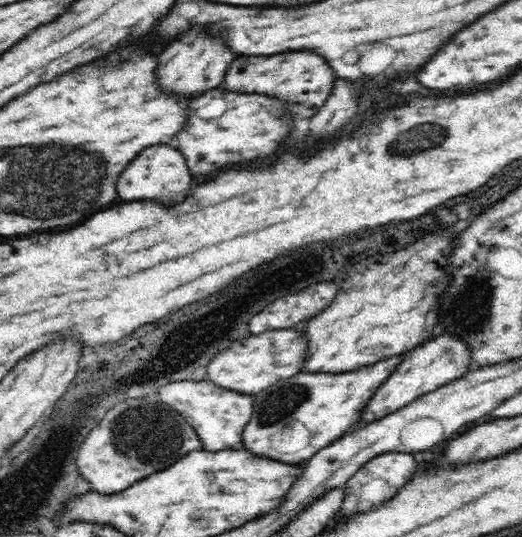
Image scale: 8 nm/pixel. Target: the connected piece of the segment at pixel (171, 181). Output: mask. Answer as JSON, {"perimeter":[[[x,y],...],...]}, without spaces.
{"perimeter":[[[154,146],[144,148],[132,164],[128,164],[126,172],[118,178],[118,196],[124,200],[154,200],[162,204],[178,204],[186,198],[190,190],[190,172],[184,156],[170,146]]]}

